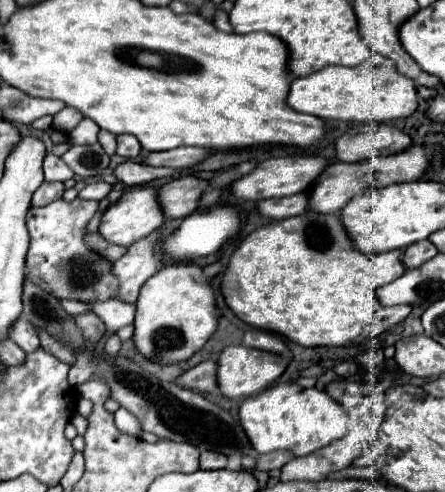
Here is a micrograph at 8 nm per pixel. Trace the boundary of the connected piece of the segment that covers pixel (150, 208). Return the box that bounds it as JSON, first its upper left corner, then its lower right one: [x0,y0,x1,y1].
[100,187,164,245]

